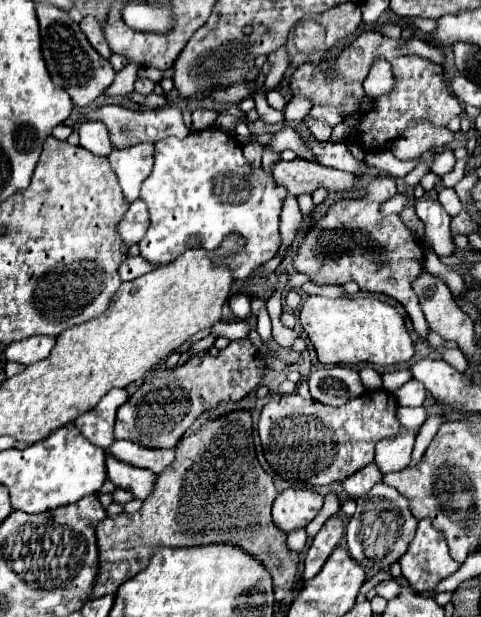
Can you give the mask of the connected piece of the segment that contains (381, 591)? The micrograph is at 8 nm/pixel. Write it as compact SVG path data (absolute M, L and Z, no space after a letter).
M383 580L383 582L379 582L379 586L377 586L377 594L383 596L385 600L395 598L397 590L399 590L399 584L397 584L395 580Z

